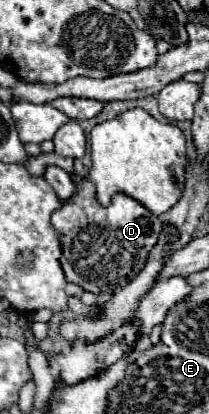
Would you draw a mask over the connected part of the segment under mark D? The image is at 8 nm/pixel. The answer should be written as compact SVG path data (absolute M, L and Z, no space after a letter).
M70 172L70 178L78 190L52 214L52 226L62 246L60 266L68 282L92 294L110 294L118 286L124 288L142 270L148 252L158 240L162 220L144 204L122 192L114 194L110 206L104 208L96 198L96 188L90 178L82 178L76 172Z

